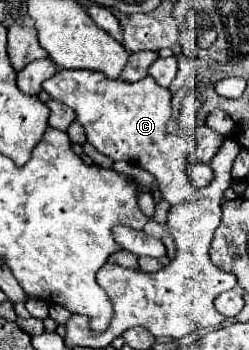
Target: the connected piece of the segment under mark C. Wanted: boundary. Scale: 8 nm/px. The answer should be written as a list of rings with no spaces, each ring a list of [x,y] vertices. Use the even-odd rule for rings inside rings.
[[[61,69],[43,83],[43,89],[57,101],[77,113],[77,121],[85,127],[87,141],[113,161],[129,161],[155,175],[159,191],[169,205],[191,201],[195,189],[187,179],[187,157],[195,151],[195,139],[189,135],[169,135],[167,121],[171,117],[171,93],[157,85],[153,77],[135,83],[109,79],[101,71]]]

